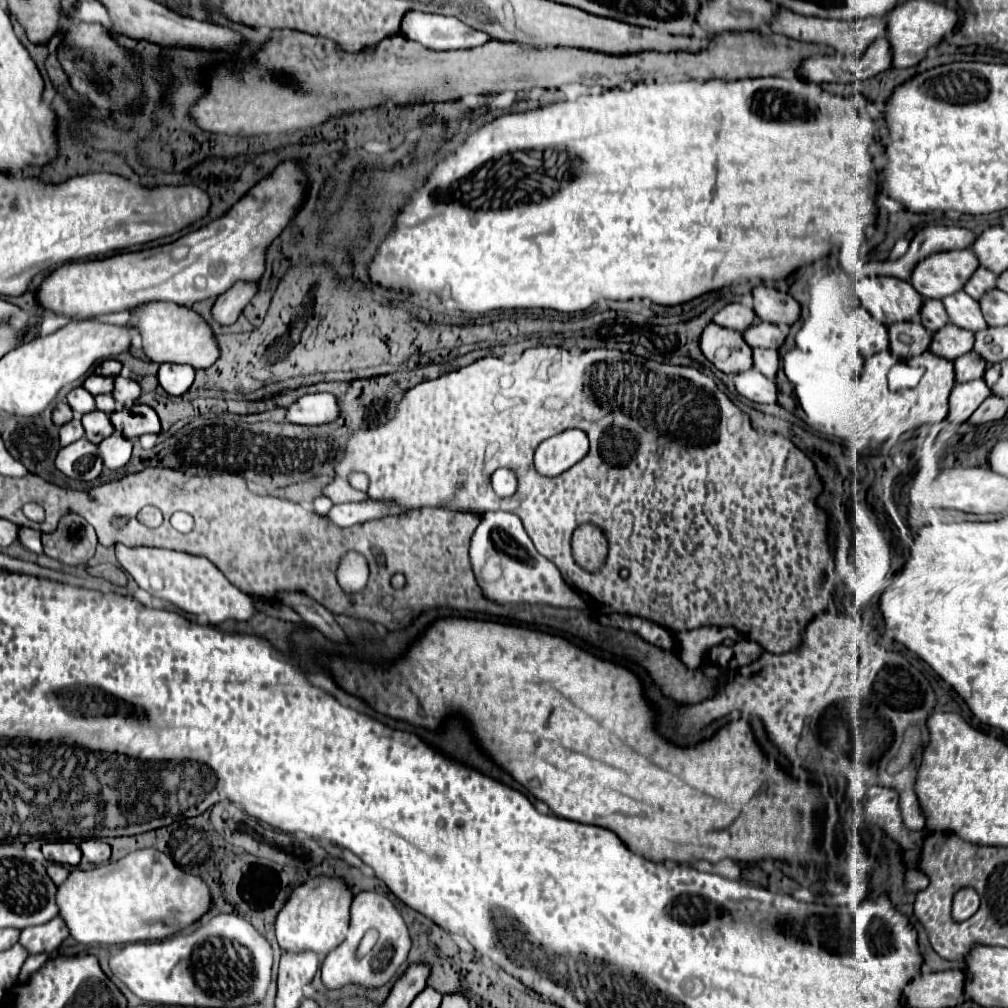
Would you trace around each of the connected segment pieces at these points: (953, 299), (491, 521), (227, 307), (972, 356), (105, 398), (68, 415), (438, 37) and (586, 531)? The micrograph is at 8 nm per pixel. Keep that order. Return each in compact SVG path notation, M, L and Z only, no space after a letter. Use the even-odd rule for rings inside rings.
M966 292L950 294L950 296L942 298L942 304L946 308L948 320L960 328L976 332L976 330L982 330L988 326L980 312L980 304L974 298L970 298Z
M488 512L482 516L476 532L472 534L470 540L470 562L472 570L478 576L482 566L484 566L478 583L485 597L496 604L548 604L554 608L572 608L580 612L588 612L586 602L582 600L580 594L576 594L560 576L558 568L544 558L542 554L536 552L532 540L528 538L520 518L510 512ZM490 552L495 554L486 562Z
M238 282L234 288L230 288L226 294L220 294L212 306L212 318L220 326L230 326L236 322L244 306L250 302L250 298L256 294L258 286L250 282Z
M970 350L968 354L962 354L962 358L954 360L954 370L956 370L956 382L982 378L986 370L986 360L978 356L974 350Z
M100 394L100 396L96 396L96 408L110 416L114 412L114 398L112 398L112 394Z
M60 402L56 408L54 408L54 414L52 414L52 420L58 424L58 426L62 426L62 424L66 424L66 422L70 422L74 418L74 414L72 414L72 410L70 410L70 406L68 406L68 402Z
M408 12L402 20L402 34L428 50L476 48L490 40L486 32L472 30L458 18L424 12Z
M586 524L576 528L576 532L572 536L571 546L576 562L590 572L594 572L602 566L606 552L608 552L606 538L600 532L600 528L586 526Z

